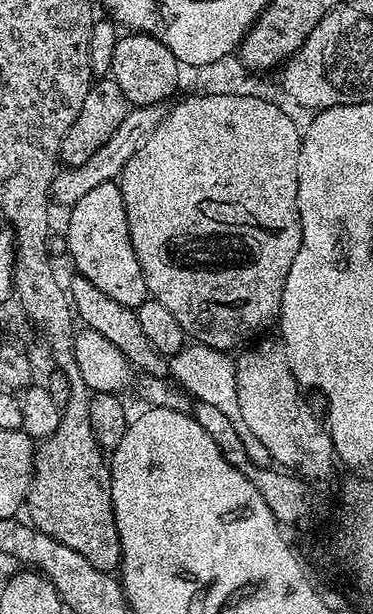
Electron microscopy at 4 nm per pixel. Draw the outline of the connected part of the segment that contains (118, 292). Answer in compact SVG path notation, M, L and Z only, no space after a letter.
M117 181L99 184L92 192L80 196L77 204L69 207L68 214L70 227L66 234L70 237L70 254L78 269L75 271L92 280L100 292L108 292L112 300L120 300L120 304L137 308L147 301L146 277L132 248L121 185Z

